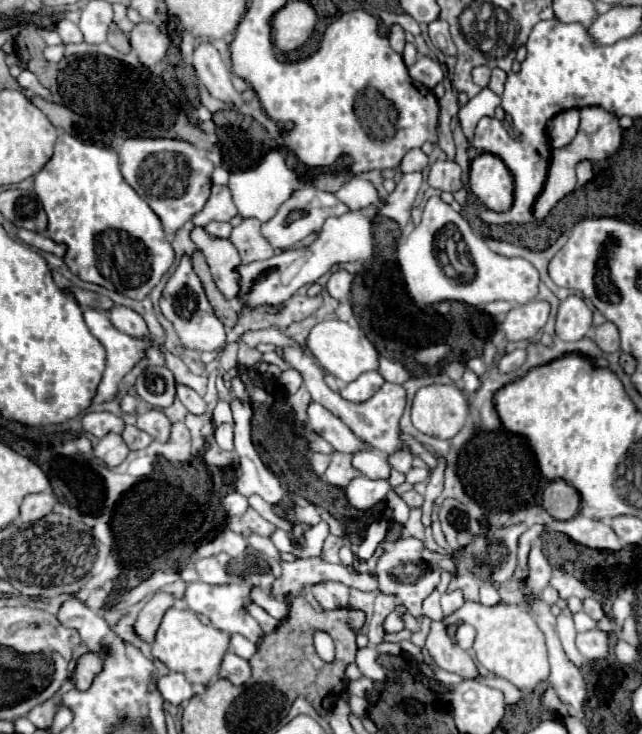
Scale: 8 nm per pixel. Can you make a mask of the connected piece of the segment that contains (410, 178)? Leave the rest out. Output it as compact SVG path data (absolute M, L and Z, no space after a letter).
M421 173L403 175L395 191L379 199L377 211L389 219L395 219L401 227L405 227L411 217L411 207L413 207L419 187L421 187Z

